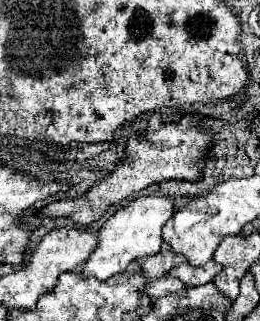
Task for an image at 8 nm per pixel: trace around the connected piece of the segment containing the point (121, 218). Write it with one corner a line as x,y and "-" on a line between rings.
149,194
149,196
139,196
135,198
129,206
119,208
99,230
99,244
91,252
89,260
83,262
79,268
81,276
97,278
97,280
107,280
127,268
129,262
139,260
143,256
157,254
161,250
163,238
161,238
161,228
165,222
171,218
171,198
163,194

